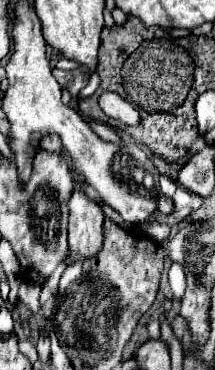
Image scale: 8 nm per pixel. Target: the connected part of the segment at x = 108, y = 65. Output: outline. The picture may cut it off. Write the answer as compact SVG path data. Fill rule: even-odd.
M128 18L124 26L114 26L114 28L104 28L102 30L102 50L100 50L100 64L96 68L100 76L100 88L94 92L90 98L80 100L80 112L82 112L82 102L84 104L84 114L86 118L96 118L98 122L102 120L102 110L98 106L98 98L102 92L118 92L118 84L122 88L122 76L120 68L124 60L130 56L130 52L136 52L140 46L140 40L144 40L144 30L152 32L152 28L144 28L142 22L136 18ZM92 106L96 108L92 116Z

